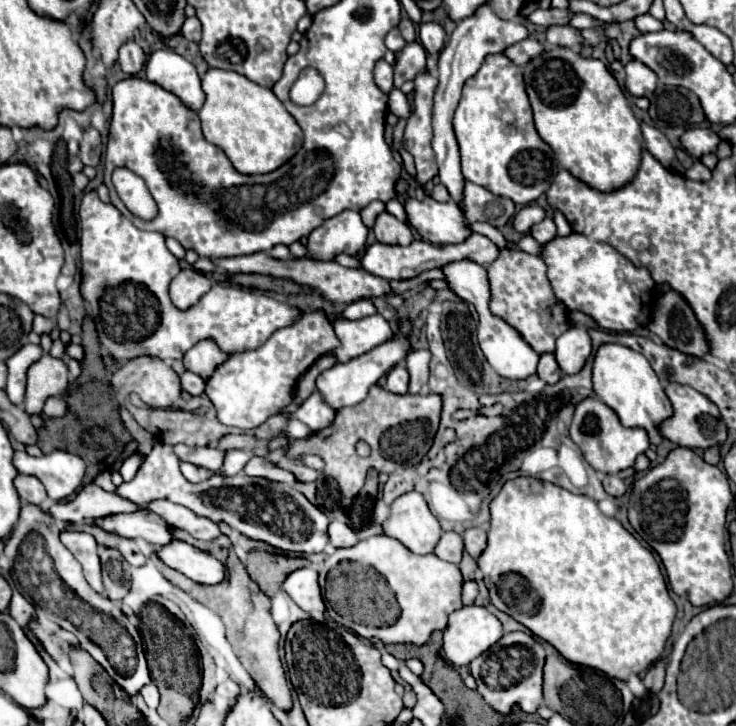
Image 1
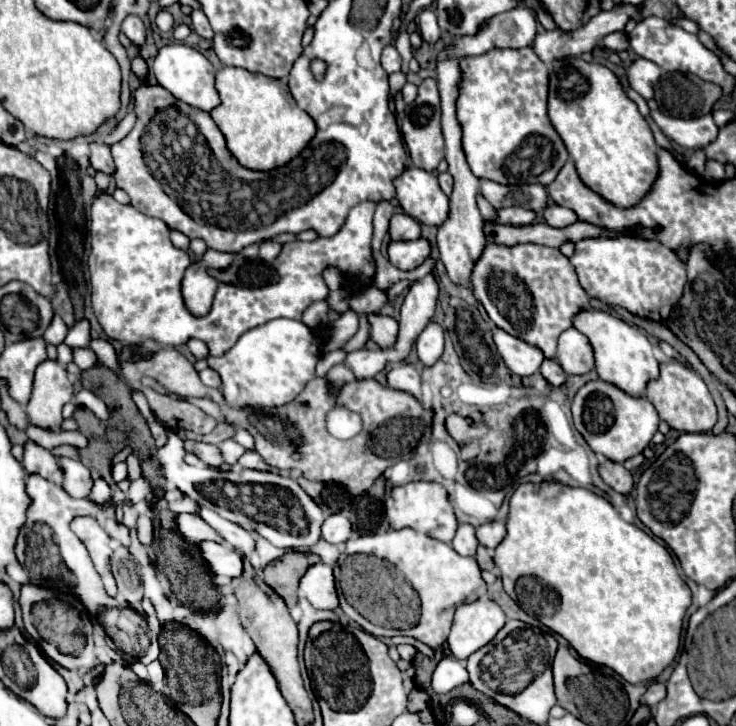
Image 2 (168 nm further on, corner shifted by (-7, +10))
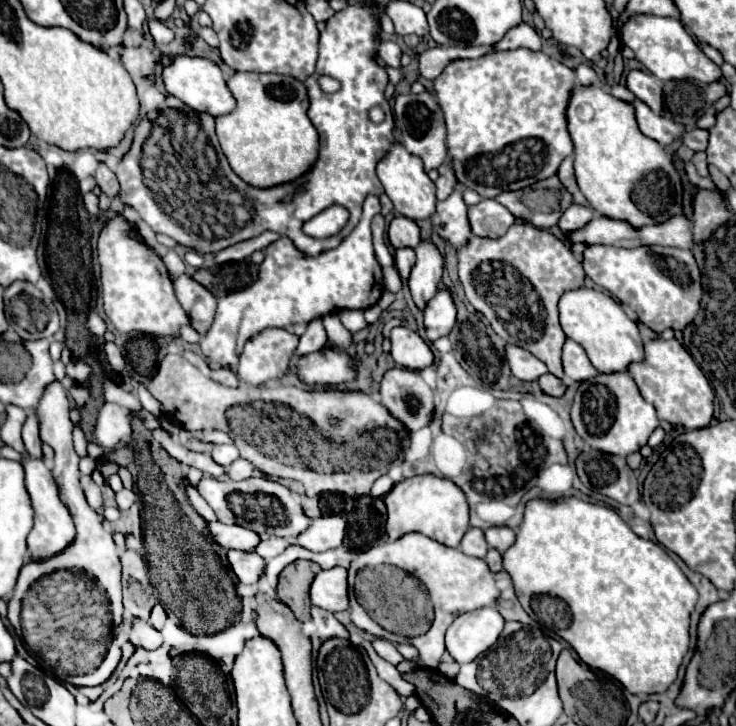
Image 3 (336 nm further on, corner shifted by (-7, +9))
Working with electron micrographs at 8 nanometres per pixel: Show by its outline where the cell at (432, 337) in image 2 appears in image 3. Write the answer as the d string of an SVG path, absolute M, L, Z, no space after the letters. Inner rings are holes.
M445 287L437 289L437 293L425 305L423 315L425 315L425 329L427 329L429 341L449 335L457 319L457 307L455 307L453 293Z

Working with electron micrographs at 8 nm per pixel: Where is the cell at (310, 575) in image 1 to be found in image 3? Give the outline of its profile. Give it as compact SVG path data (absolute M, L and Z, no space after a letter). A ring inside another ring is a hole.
M333 567L327 571L319 571L311 585L311 603L331 613L345 611L349 607L347 569Z

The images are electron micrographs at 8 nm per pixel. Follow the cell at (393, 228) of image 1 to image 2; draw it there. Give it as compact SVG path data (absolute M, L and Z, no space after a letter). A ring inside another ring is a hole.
M393 214L389 234L391 240L417 240L421 236L421 226L407 214Z

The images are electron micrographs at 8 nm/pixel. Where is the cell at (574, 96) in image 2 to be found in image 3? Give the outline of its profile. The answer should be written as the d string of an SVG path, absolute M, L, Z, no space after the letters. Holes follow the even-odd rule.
M595 85L575 87L567 107L567 121L575 143L577 185L597 213L629 221L635 229L659 225L683 213L683 185L671 155L639 131L629 103L607 95Z

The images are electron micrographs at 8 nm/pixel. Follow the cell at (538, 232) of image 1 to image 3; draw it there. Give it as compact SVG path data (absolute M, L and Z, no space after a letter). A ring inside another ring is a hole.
M573 203L573 205L563 213L563 217L561 217L561 221L559 221L559 227L561 227L561 231L571 233L571 231L577 231L577 229L585 227L593 217L595 217L595 211L593 211L591 207Z

